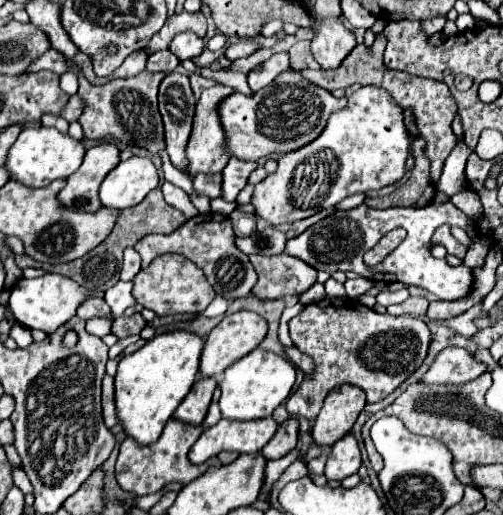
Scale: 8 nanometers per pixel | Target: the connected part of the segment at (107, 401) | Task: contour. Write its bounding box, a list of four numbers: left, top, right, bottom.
[101,374,115,428]

